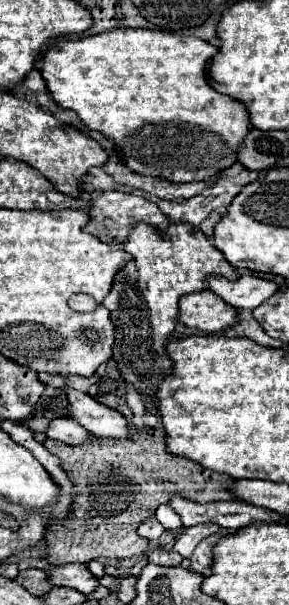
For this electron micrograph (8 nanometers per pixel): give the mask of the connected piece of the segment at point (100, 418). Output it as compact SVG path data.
M64 387L62 391L66 393L66 401L70 405L70 417L78 421L84 429L88 429L92 435L112 439L122 439L130 435L128 419L118 411L100 405L82 391L74 391L70 387Z

